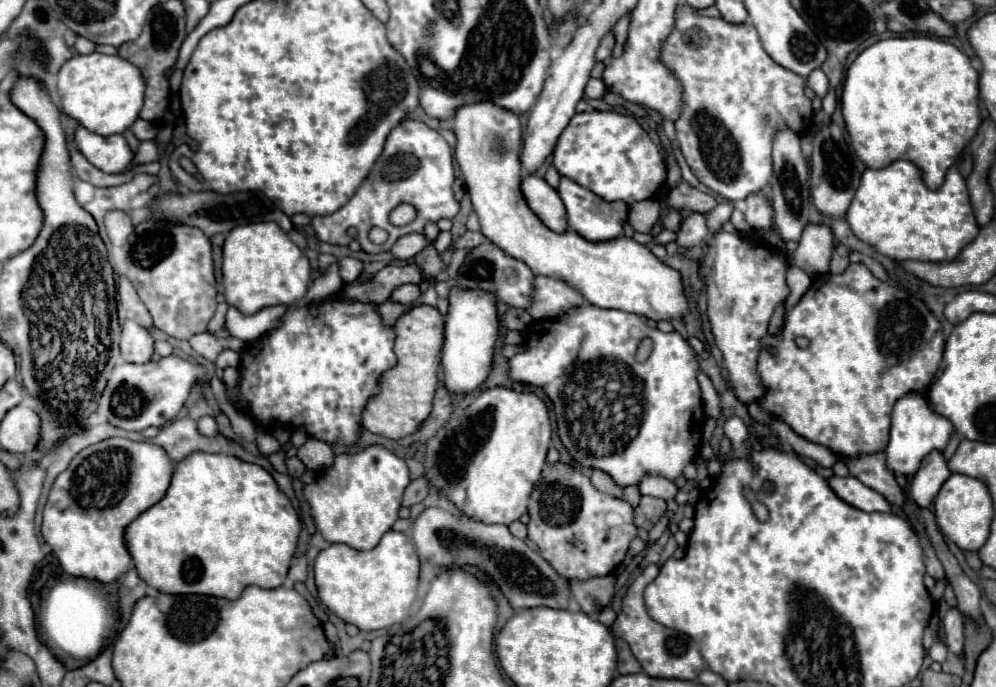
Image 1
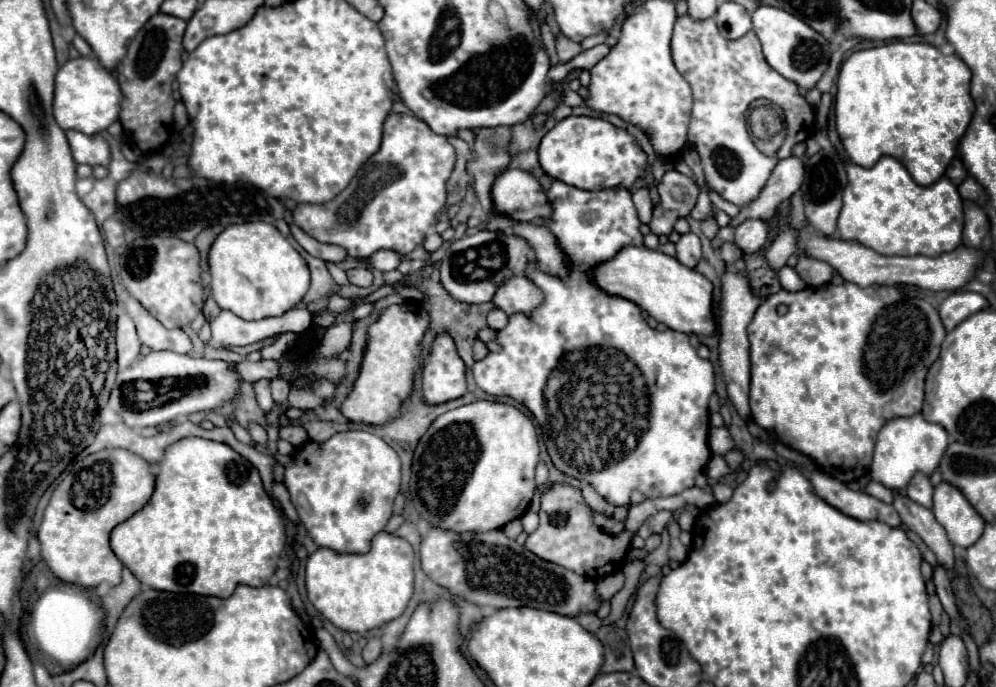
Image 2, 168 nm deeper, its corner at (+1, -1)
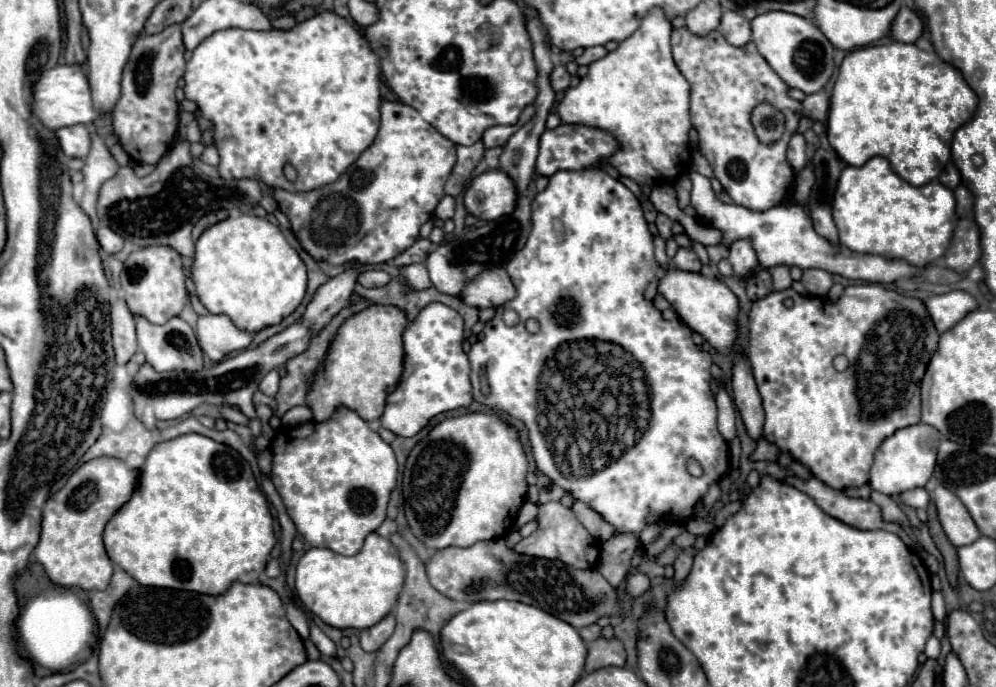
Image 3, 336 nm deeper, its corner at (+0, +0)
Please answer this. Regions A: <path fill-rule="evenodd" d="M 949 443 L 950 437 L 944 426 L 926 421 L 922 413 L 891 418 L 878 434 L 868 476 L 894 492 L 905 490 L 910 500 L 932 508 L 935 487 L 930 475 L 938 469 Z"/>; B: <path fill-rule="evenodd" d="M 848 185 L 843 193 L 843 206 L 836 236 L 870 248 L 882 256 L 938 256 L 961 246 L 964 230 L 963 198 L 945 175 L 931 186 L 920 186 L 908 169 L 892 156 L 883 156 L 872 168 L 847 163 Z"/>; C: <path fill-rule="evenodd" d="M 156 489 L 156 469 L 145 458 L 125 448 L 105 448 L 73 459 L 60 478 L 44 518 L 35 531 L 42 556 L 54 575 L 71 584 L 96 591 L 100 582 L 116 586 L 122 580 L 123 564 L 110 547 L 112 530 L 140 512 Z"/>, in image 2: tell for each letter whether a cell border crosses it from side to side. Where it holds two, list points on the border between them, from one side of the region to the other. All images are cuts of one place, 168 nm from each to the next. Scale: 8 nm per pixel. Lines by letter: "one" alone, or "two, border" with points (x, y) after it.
A: two, border (929, 476), (919, 471), (906, 485), (905, 490)
B: one
C: one

